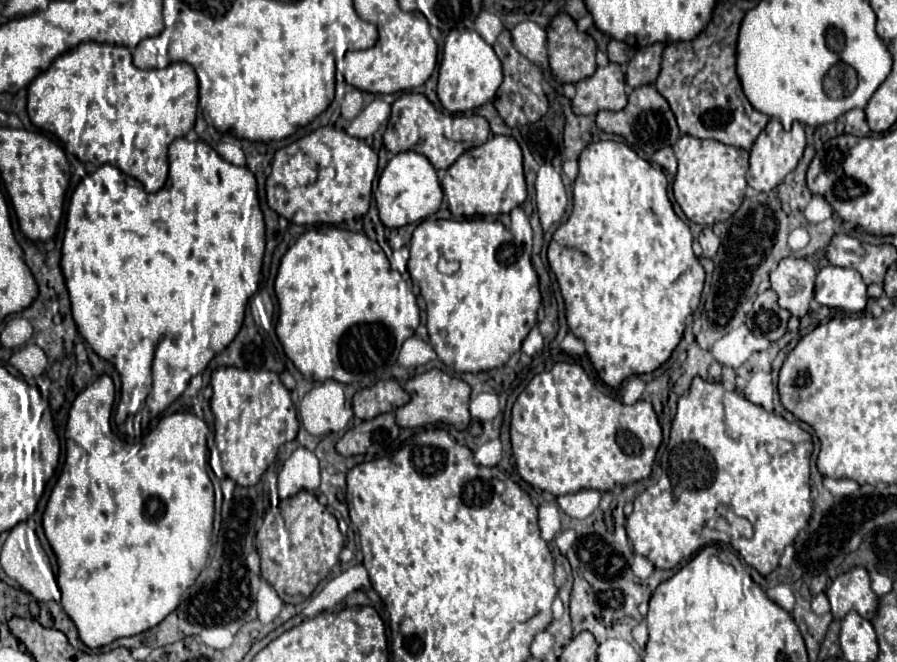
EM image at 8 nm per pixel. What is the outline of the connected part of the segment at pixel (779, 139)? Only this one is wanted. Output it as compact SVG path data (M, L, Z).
M772 118L768 122L768 126L760 132L760 136L756 138L756 142L754 142L752 150L750 150L750 170L746 174L748 186L752 186L758 192L770 192L772 188L780 186L784 182L784 178L800 162L800 158L804 154L804 146L806 146L806 134L804 134L804 126L800 122L792 124L792 130L786 132L782 128L780 120Z

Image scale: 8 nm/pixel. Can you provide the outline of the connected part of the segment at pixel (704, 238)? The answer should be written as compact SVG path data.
M704 228L702 234L700 234L700 238L698 238L698 242L700 242L700 246L702 246L702 256L706 256L706 258L712 258L712 256L716 254L718 246L720 246L720 240L718 240L718 236L712 232L712 228Z

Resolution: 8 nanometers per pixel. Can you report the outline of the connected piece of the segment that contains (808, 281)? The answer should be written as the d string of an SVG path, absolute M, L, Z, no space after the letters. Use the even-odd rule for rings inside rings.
M784 258L778 268L770 272L770 284L778 294L778 304L790 310L792 316L802 318L808 312L814 296L816 270L806 258Z

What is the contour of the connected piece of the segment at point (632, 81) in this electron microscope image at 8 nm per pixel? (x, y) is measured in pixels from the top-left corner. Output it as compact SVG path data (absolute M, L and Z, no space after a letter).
M662 42L640 48L634 58L628 62L628 70L626 70L626 82L632 88L644 86L644 84L654 84L660 72L660 60L662 60L662 52L664 52Z

